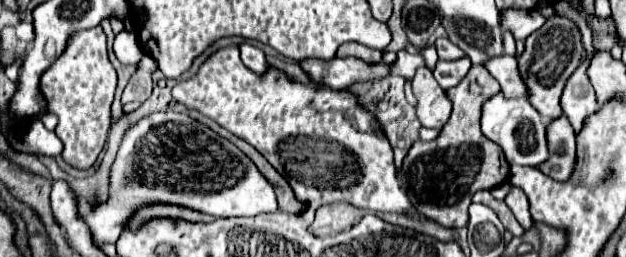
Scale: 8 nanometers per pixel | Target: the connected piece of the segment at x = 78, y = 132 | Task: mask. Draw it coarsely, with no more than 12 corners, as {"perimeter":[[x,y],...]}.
{"perimeter":[[102,27],[42,73],[62,157],[92,167],[116,71]]}

